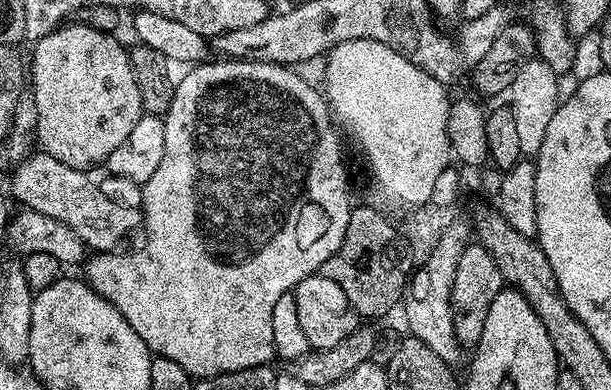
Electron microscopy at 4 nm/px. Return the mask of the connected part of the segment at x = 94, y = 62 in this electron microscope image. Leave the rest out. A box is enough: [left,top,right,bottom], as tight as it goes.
[28,24,144,171]

